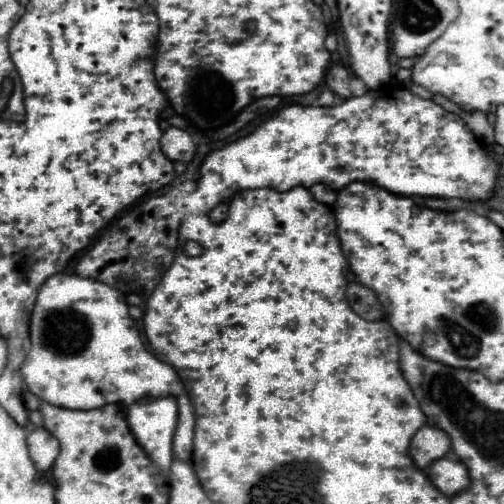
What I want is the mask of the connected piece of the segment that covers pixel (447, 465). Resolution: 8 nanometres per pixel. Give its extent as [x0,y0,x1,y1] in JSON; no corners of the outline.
[427,458,469,498]

